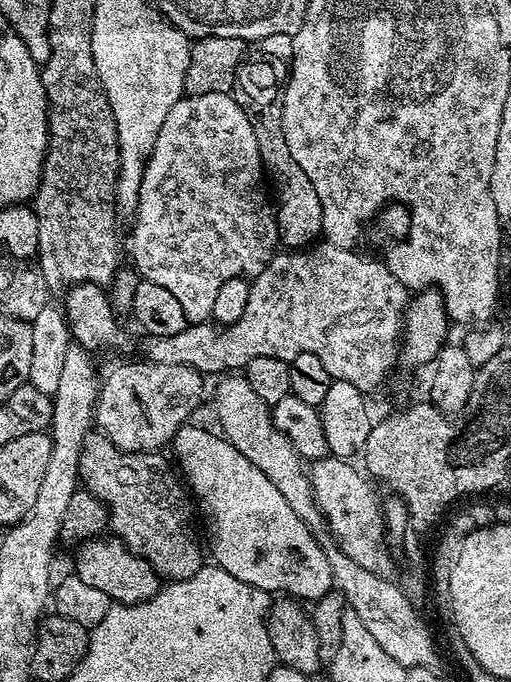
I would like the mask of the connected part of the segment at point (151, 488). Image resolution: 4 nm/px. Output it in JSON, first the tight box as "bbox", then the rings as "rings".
{"bbox":[80,434,205,582],"rings":[[[93,434],[85,438],[82,446],[80,479],[87,492],[97,496],[108,508],[111,535],[122,541],[135,556],[141,556],[146,562],[150,562],[150,566],[165,581],[175,582],[198,574],[205,560],[200,553],[202,540],[201,537],[200,540],[196,537],[196,524],[192,521],[193,501],[190,499],[189,489],[182,483],[170,460],[168,465],[167,458],[160,455],[164,454],[159,451],[124,452],[114,446],[114,442],[110,442],[107,436]]]}

